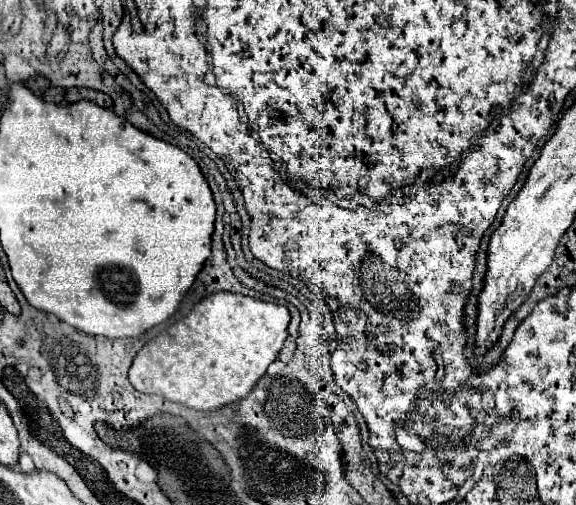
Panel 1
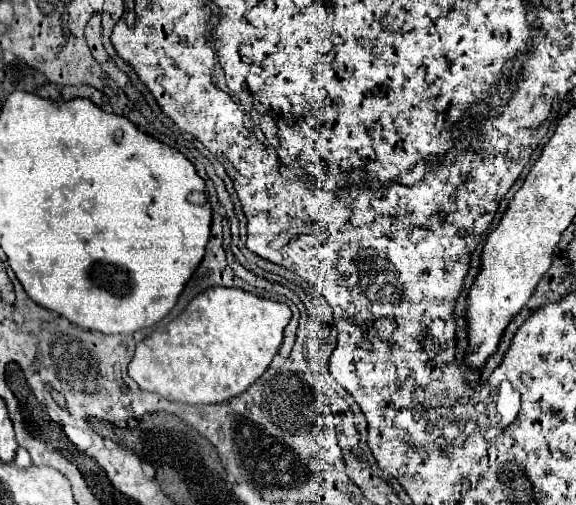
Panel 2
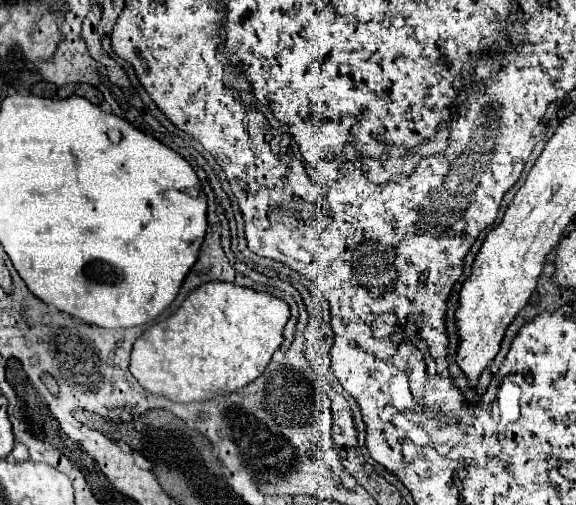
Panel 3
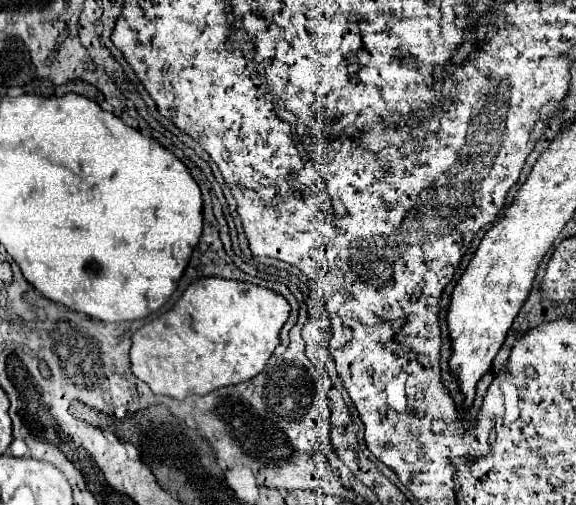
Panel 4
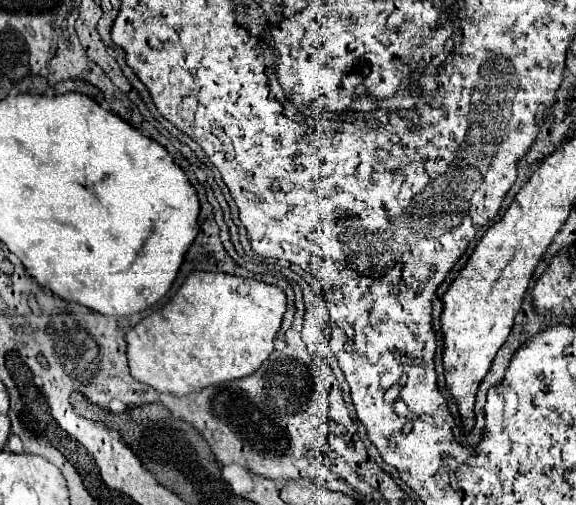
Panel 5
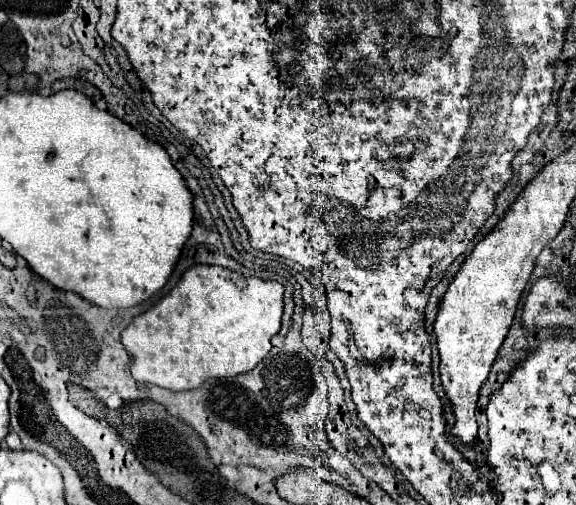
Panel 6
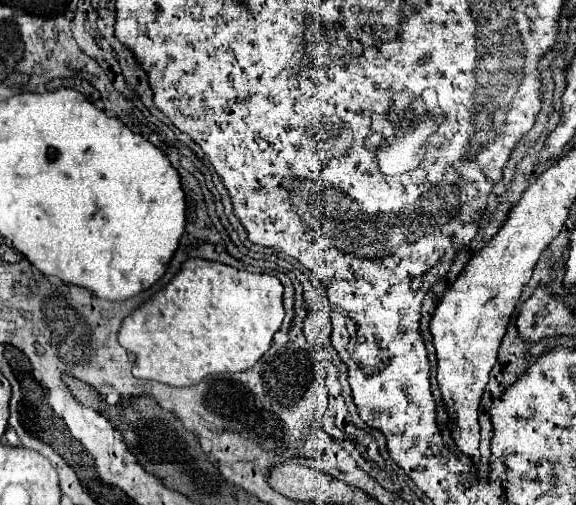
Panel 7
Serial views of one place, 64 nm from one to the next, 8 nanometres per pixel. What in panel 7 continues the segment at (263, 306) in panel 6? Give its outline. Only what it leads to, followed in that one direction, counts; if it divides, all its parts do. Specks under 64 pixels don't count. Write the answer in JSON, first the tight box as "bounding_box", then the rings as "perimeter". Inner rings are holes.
{"bounding_box":[118,258,284,386],"perimeter":[[[188,258],[172,282],[154,294],[146,304],[136,308],[122,324],[118,340],[134,354],[136,378],[156,380],[168,386],[194,386],[204,376],[216,372],[242,372],[252,368],[270,348],[272,336],[280,330],[284,320],[282,306],[282,284],[276,276],[252,274],[244,270],[234,270],[226,264]]]}

